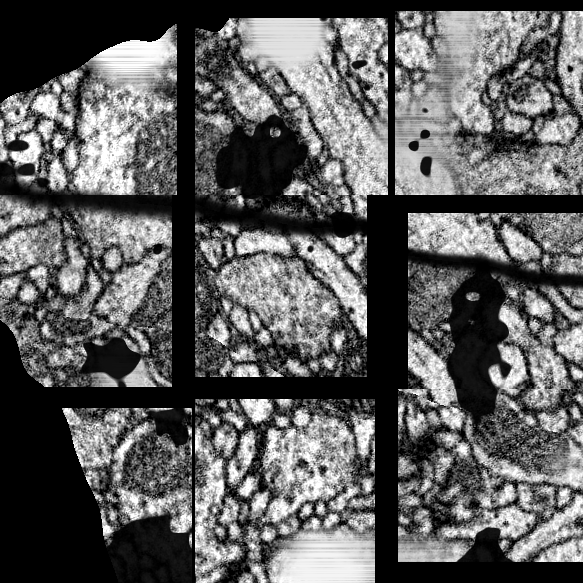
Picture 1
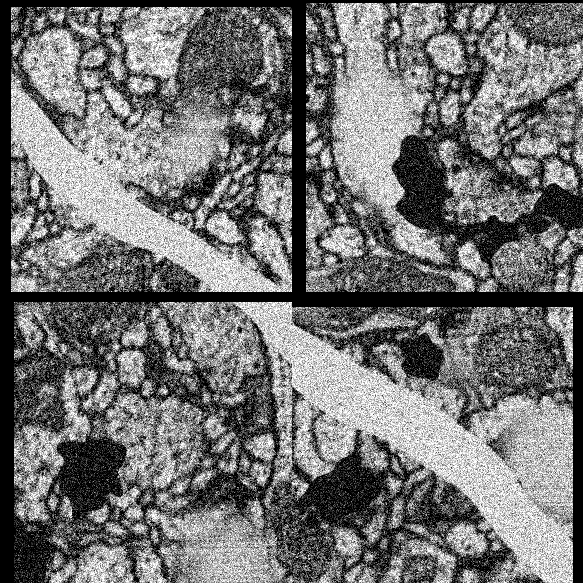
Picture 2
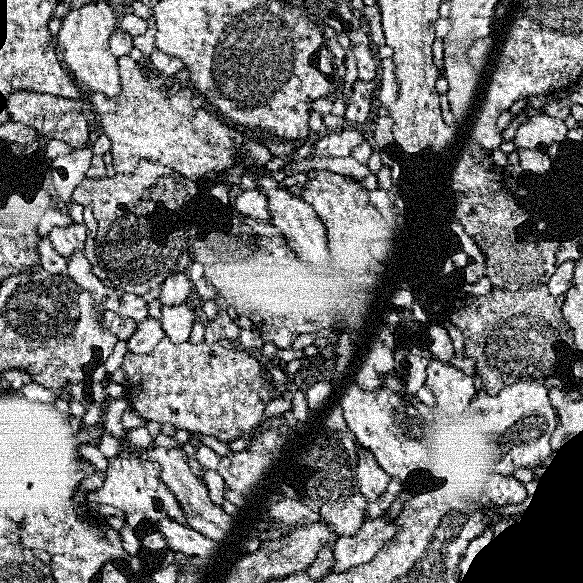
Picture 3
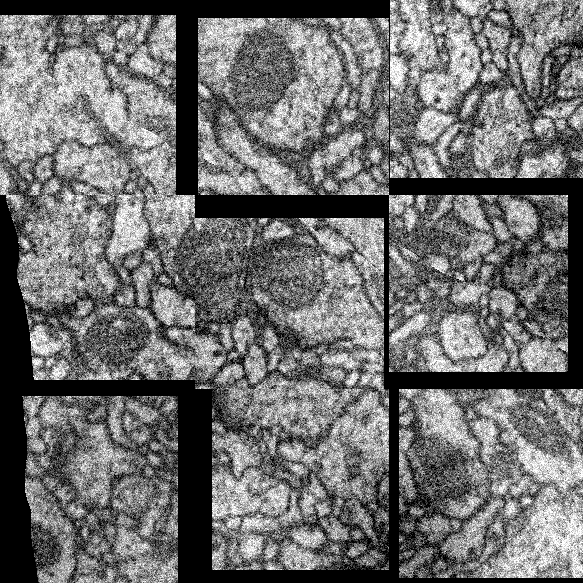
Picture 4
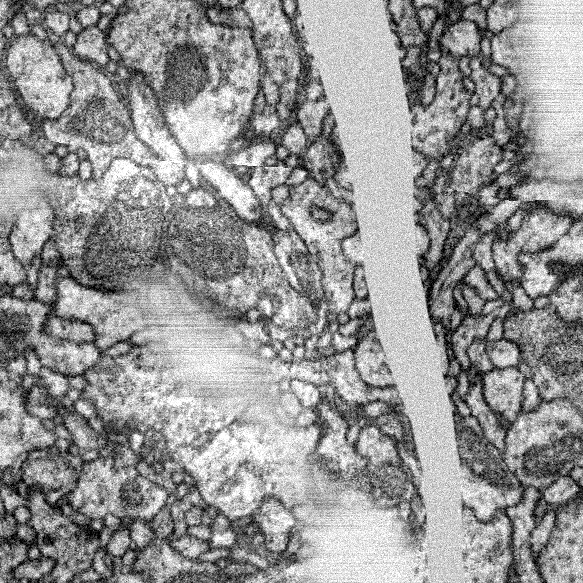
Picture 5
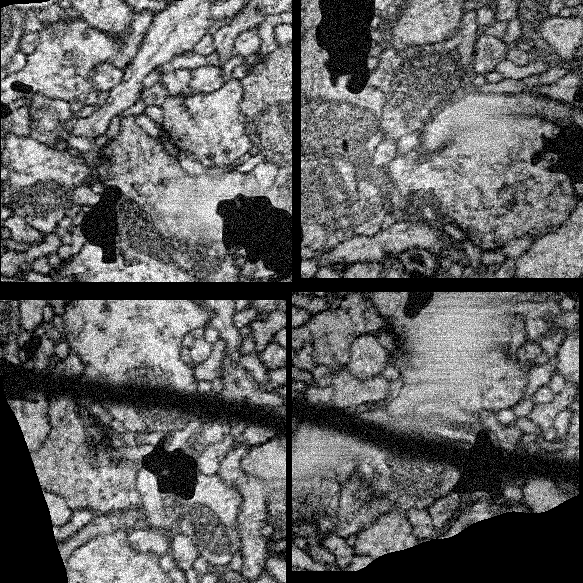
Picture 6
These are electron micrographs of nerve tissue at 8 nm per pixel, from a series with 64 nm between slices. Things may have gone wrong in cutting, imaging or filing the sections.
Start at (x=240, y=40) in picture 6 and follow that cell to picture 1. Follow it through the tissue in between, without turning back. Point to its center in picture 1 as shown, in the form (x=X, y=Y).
(x=70, y=280)

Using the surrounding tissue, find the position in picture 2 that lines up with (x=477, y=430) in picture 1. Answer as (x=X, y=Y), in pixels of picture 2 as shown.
(x=278, y=505)

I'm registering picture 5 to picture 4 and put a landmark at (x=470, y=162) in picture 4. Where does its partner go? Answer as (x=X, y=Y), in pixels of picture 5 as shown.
(x=472, y=208)

